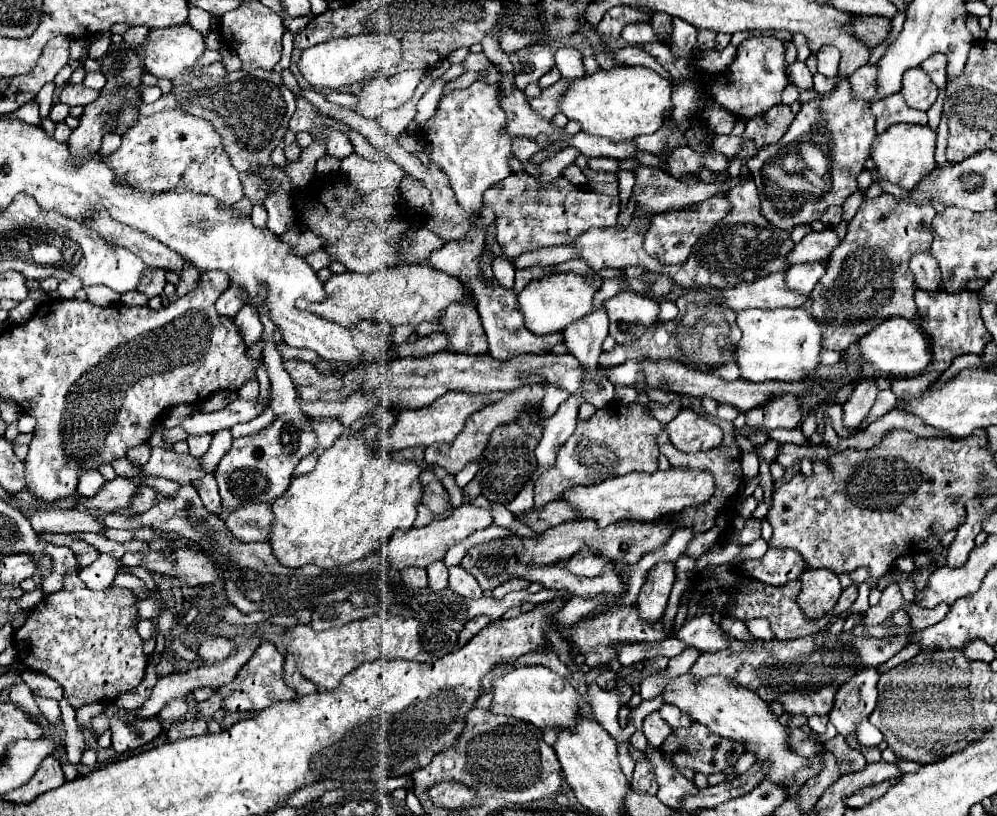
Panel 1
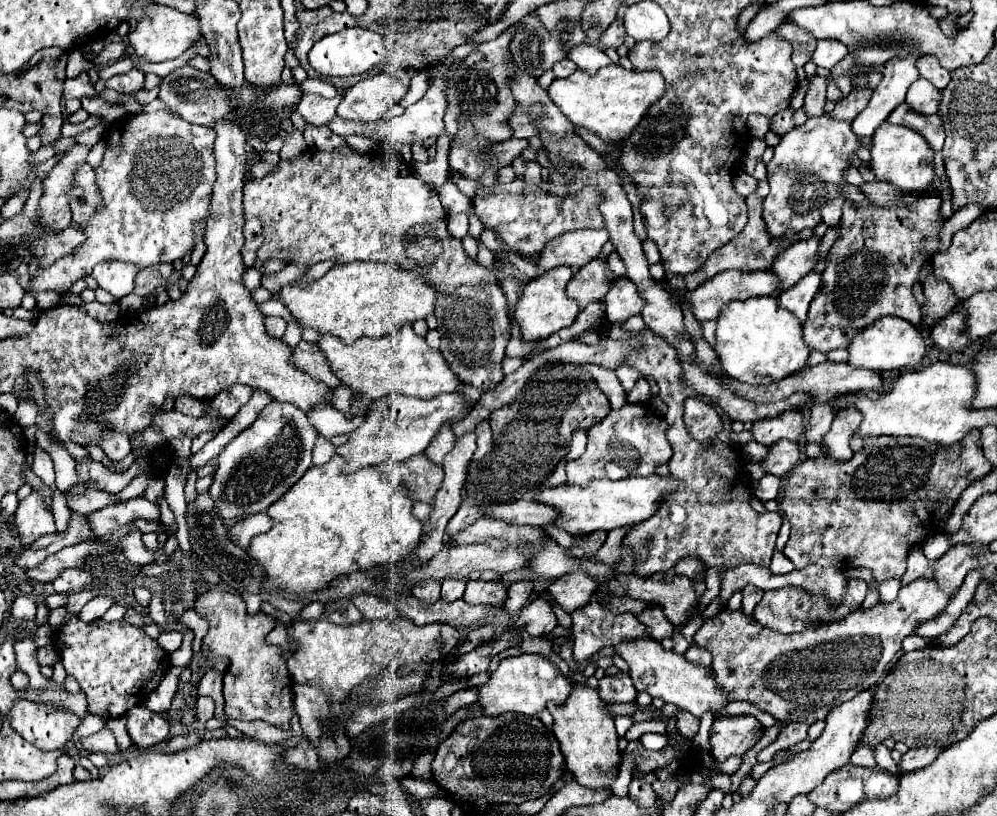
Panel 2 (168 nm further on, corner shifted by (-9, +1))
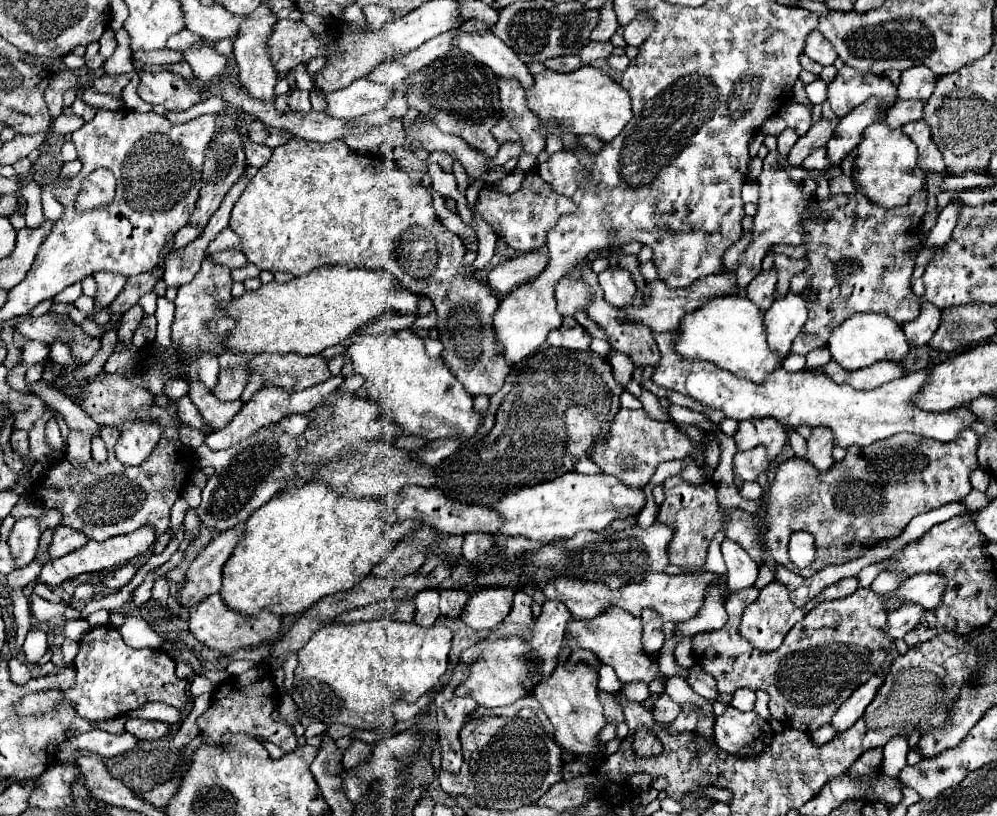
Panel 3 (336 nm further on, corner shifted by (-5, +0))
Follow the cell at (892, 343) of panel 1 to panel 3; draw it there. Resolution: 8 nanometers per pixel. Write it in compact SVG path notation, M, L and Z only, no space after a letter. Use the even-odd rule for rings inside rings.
M861 313L861 315L849 317L841 327L833 331L833 335L829 337L827 349L831 351L833 361L839 363L843 369L857 371L877 361L903 361L909 351L909 345L905 341L905 335L899 323L895 323L887 315Z

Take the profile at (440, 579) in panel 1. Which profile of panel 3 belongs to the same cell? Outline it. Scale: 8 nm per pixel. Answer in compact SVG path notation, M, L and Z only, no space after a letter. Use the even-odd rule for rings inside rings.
M447 589L441 591L441 613L445 617L459 617L469 601L469 593L461 589Z

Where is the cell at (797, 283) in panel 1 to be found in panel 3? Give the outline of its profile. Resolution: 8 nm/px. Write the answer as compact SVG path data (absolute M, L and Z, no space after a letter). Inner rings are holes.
M793 293L785 295L783 299L775 299L763 319L765 319L767 343L771 351L779 359L783 359L791 349L791 341L797 337L807 319L805 299Z

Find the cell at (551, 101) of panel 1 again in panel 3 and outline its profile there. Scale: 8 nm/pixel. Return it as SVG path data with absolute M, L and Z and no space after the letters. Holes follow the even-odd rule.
M501 117L501 119L497 121L497 125L491 129L491 133L493 133L493 137L495 137L501 145L503 145L503 143L515 143L515 141L519 141L517 131L511 129L509 119L505 119L505 117Z

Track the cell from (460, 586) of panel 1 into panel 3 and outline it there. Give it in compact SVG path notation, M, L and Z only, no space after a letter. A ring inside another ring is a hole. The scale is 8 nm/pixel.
M509 587L477 591L469 597L469 603L461 619L471 629L491 631L509 615L511 605L513 605L513 589Z

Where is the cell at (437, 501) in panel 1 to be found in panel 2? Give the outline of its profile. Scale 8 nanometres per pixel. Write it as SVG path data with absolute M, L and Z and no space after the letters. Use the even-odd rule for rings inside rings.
M417 454L405 462L385 462L387 470L393 470L399 482L411 490L411 498L433 504L433 498L443 482L443 468L429 462L423 454Z

